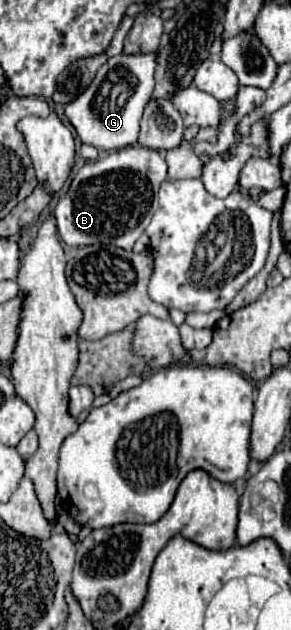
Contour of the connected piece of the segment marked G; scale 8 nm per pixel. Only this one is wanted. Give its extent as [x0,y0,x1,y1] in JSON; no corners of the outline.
[66,52,156,150]

